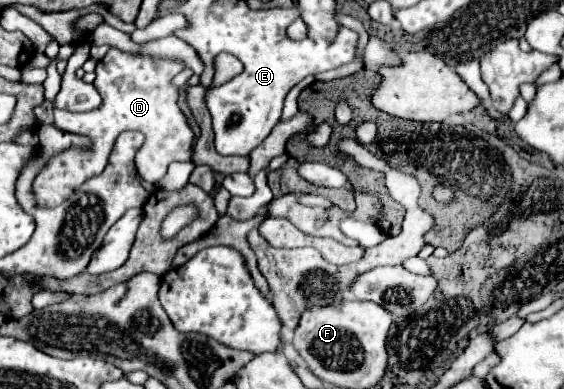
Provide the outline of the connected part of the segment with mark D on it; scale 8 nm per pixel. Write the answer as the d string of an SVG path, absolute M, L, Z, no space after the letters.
M110 48L104 59L98 61L94 79L94 87L102 97L102 105L90 113L64 113L60 109L54 109L54 127L74 135L88 137L90 147L68 147L56 153L38 171L32 185L36 205L54 207L66 201L70 193L74 193L74 189L78 189L78 185L82 185L86 179L98 175L108 161L114 139L122 131L140 131L146 137L144 145L136 153L136 169L146 183L156 185L166 175L170 163L190 161L194 133L188 127L176 103L178 89L170 85L170 79L180 71L182 71L180 63L148 59L140 55L126 55L116 48Z

